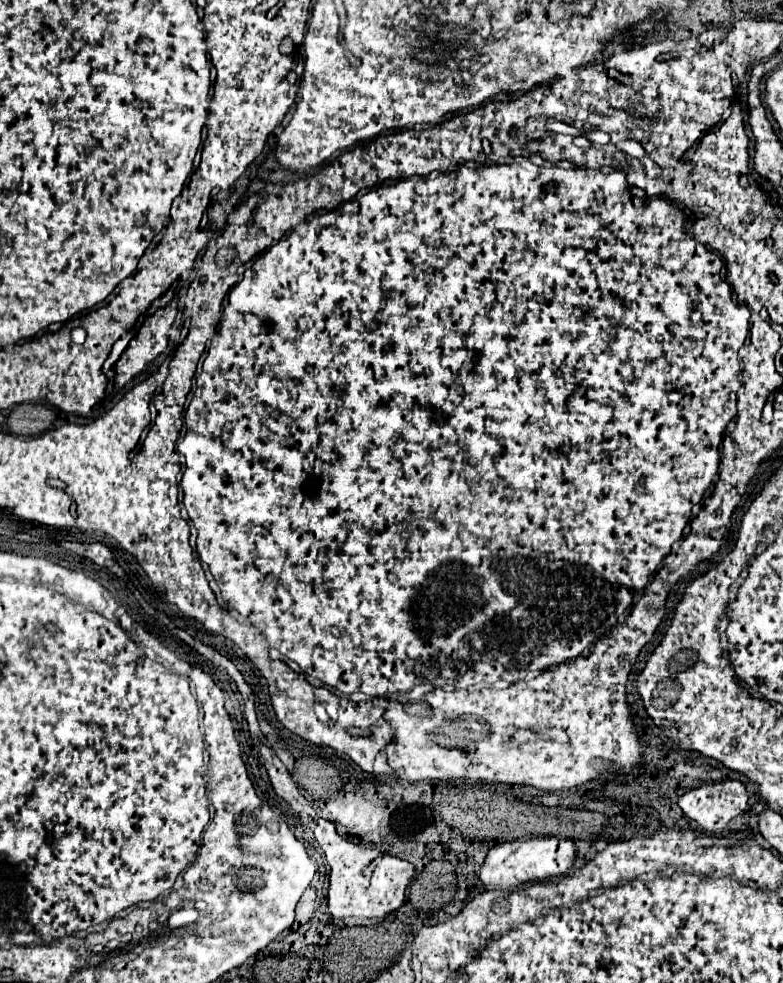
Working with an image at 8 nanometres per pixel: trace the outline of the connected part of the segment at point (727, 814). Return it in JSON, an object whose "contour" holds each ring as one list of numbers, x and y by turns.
{"contour":[[723,780,685,792,677,804,683,814,709,832,721,832,731,818,748,806,745,784,739,780]]}

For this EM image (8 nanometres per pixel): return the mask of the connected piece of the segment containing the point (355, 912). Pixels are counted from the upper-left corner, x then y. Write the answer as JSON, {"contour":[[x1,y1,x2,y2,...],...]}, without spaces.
{"contour":[[319,820,315,826,315,840,319,842,327,864,331,866,329,876,328,910,333,918,383,918,389,912,395,912,403,904,403,894,407,884,413,878,413,864,407,860,399,860,395,856,383,854,373,848,365,848,359,844,351,844,343,840,335,824,329,820]]}

